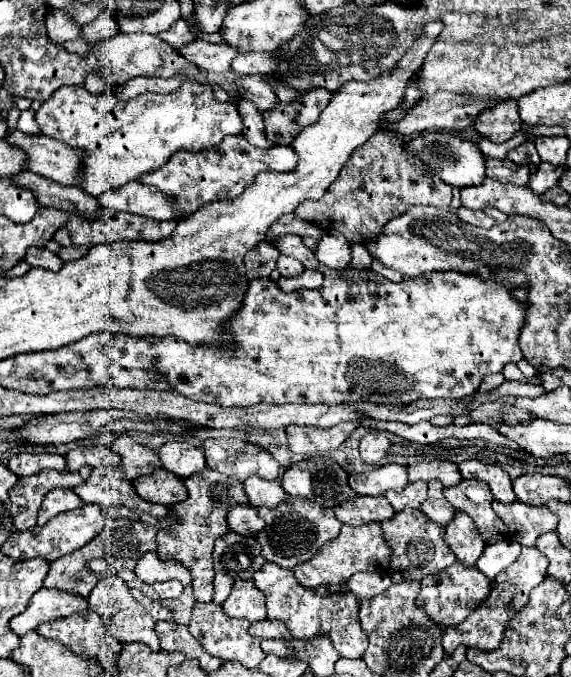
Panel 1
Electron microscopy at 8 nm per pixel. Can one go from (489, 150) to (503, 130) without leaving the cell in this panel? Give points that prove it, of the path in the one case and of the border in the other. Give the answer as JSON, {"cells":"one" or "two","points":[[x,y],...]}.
{"cells":"two","points":[[484,138],[488,138],[488,140],[494,141],[495,143],[504,143],[508,140],[511,140],[520,131]]}

